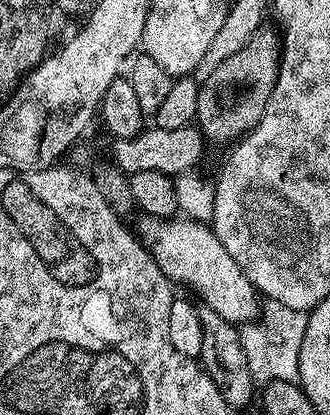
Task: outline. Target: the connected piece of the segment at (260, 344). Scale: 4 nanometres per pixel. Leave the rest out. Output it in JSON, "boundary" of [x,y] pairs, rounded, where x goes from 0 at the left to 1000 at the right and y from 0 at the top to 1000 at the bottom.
{"boundary":[[[818,725],[791,742],[785,766],[721,788],[727,824],[773,925],[803,928],[839,913],[876,923],[900,916],[909,831],[921,831],[921,793],[933,793],[927,761],[930,752],[873,745],[873,735]]]}

